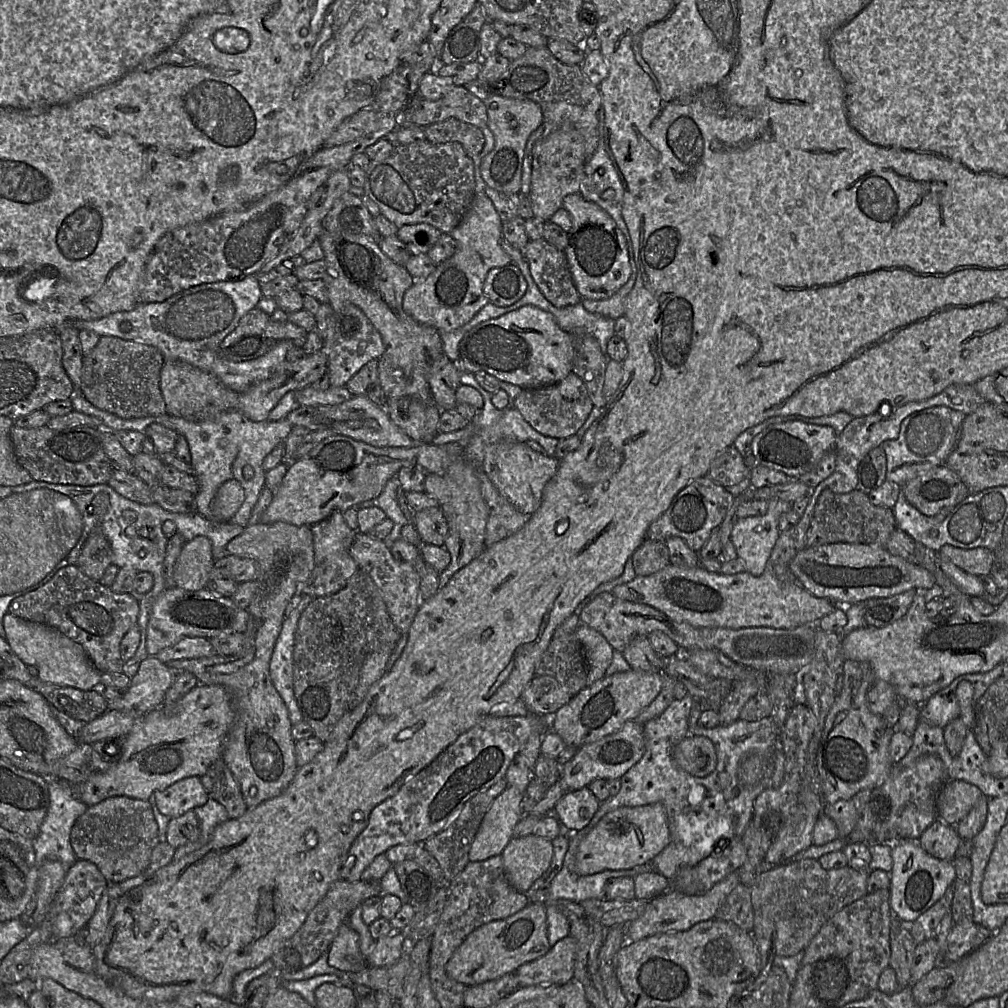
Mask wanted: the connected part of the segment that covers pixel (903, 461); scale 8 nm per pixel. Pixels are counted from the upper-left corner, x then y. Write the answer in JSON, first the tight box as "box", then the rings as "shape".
{"box":[880,406,965,487],"shape":[[[946,406],[926,408],[907,416],[900,425],[898,437],[880,445],[886,454],[886,480],[903,487],[920,474],[945,464],[959,440],[965,416]]]}

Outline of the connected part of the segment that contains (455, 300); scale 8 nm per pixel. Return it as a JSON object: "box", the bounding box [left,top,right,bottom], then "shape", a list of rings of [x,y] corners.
{"box":[403,193,512,332],"shape":[[[475,193],[472,203],[456,228],[450,233],[457,243],[456,251],[450,258],[436,266],[425,279],[415,283],[404,294],[403,309],[417,322],[436,328],[439,332],[456,330],[468,323],[490,301],[484,294],[484,282],[488,271],[512,263],[502,248],[502,225],[491,199],[485,193]]]}

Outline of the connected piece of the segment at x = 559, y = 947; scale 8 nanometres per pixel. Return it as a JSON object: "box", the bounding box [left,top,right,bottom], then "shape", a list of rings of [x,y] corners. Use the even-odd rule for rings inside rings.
{"box":[515,935,576,987],"shape":[[[568,935],[551,946],[542,957],[527,962],[515,971],[518,987],[562,985],[573,980],[576,940]]]}

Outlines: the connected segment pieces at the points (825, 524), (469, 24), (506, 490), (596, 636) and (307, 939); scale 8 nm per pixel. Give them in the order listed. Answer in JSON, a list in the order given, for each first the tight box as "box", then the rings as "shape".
[{"box":[805,489,895,548],"shape":[[[825,489],[815,505],[805,543],[807,548],[839,542],[878,544],[885,547],[895,529],[893,509],[871,504],[866,493],[854,489],[848,493],[836,494],[830,489]]]},{"box":[440,2,487,65],"shape":[[[477,2],[473,10],[449,32],[440,54],[440,63],[449,65],[479,61],[480,32],[486,22],[487,16]]]},{"box":[482,441,559,515],"shape":[[[500,441],[486,448],[482,470],[517,510],[532,515],[539,509],[543,489],[556,474],[559,462],[553,456],[534,451],[525,442]]]},{"box":[575,624,614,685],"shape":[[[580,624],[575,635],[580,641],[587,664],[587,685],[605,677],[610,666],[614,649],[607,639],[598,631],[585,624]]]},{"box":[270,880,381,973],"shape":[[[337,880],[329,888],[321,901],[309,912],[302,926],[295,934],[280,942],[270,957],[277,973],[286,971],[296,972],[314,963],[324,952],[328,952],[331,942],[336,937],[340,926],[348,922],[348,918],[354,909],[365,899],[381,895],[380,883],[376,881],[344,881]]]}]

